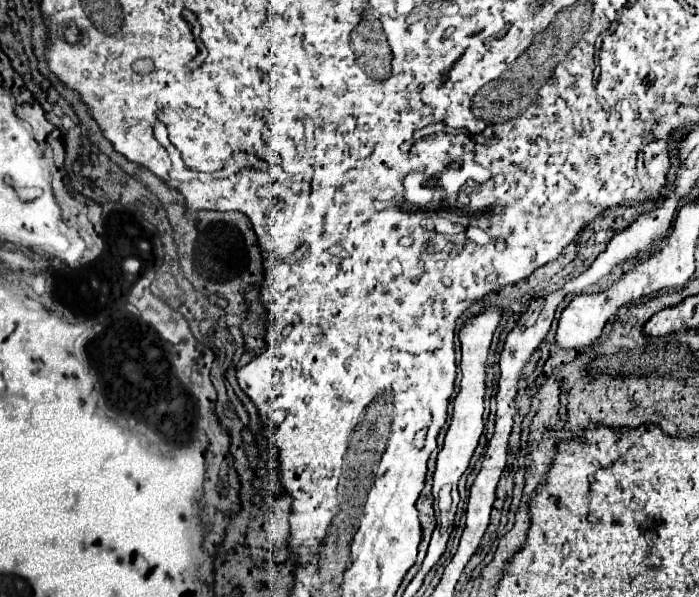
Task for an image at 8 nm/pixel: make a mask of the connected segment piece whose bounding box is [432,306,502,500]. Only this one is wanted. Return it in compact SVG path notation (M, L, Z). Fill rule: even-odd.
M486 306L482 314L470 318L468 322L464 322L464 326L460 328L460 344L462 344L462 360L460 360L460 372L462 372L462 380L460 380L460 392L454 398L454 414L452 414L452 422L448 426L446 432L446 442L444 448L438 454L438 462L436 462L436 472L434 472L434 488L432 494L438 500L438 494L444 486L448 484L456 484L458 486L458 478L466 472L470 458L478 446L478 440L482 436L482 412L484 412L484 378L486 378L486 358L488 358L488 348L490 348L490 340L492 334L500 322L500 314L502 310L498 306Z

